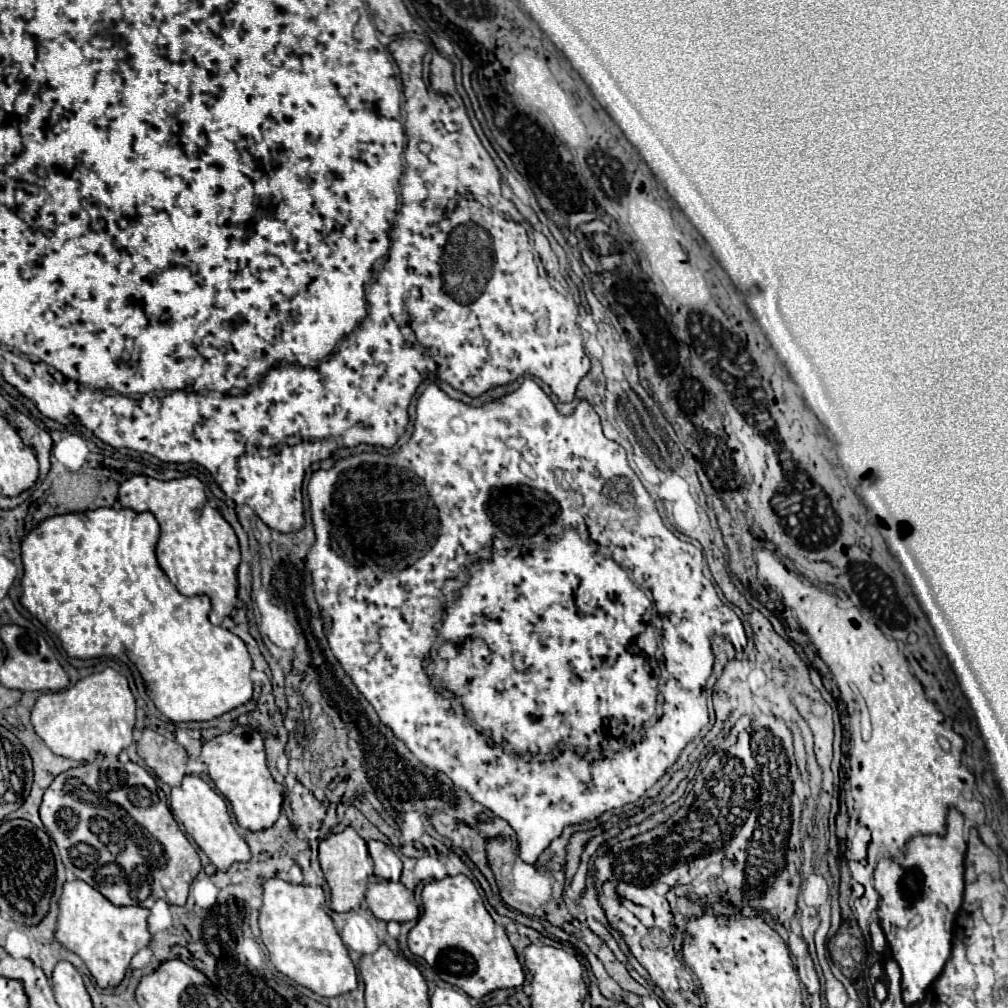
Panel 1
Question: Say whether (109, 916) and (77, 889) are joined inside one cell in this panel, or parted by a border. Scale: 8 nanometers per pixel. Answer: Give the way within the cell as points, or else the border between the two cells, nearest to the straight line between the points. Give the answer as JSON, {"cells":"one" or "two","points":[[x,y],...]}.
{"cells":"one","points":[[87,902]]}

